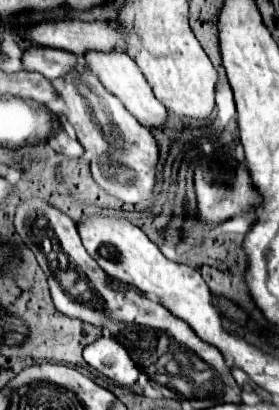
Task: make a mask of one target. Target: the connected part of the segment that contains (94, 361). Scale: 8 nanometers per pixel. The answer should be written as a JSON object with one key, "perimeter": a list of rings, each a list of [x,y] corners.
{"perimeter":[[[102,336],[100,340],[88,344],[84,348],[84,360],[120,386],[132,386],[138,380],[136,364],[128,358],[124,346],[120,346],[114,338]]]}

